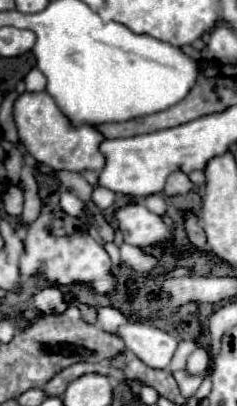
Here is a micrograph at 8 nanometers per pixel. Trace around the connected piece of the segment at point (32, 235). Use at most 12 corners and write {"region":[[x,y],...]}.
{"region":[[52,207],[28,225],[22,277],[112,295],[118,279],[88,233],[56,237]]}

